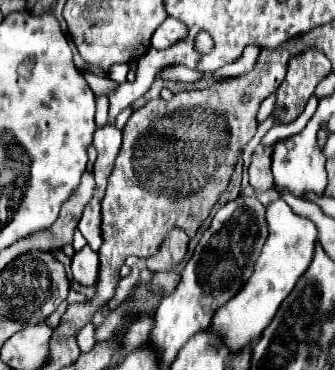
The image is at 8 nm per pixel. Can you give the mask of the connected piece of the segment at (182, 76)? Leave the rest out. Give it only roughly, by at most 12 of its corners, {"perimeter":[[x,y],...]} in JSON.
{"perimeter":[[178,65],[163,68],[163,82],[195,82],[203,74]]}

